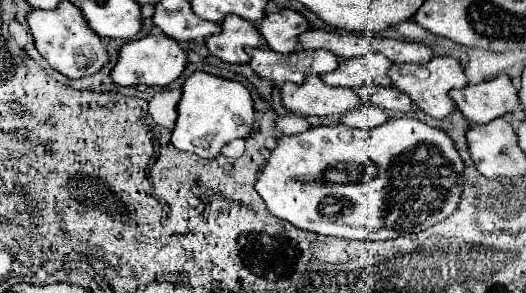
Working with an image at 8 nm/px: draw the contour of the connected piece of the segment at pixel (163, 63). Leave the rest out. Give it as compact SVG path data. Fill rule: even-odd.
M159 33L159 35L147 35L147 37L141 37L141 39L125 43L119 49L119 59L117 59L115 67L111 69L109 77L111 77L113 85L119 85L119 87L139 85L139 83L165 87L165 85L169 85L171 81L175 81L183 73L185 65L187 65L187 55L179 47L179 43L169 39L169 37L165 37L163 33Z

